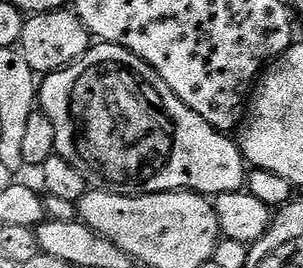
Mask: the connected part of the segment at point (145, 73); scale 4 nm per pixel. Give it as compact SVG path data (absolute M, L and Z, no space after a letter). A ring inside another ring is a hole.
M93 44L72 65L67 65L65 69L59 69L56 73L47 74L38 85L38 105L53 124L55 156L66 159L66 163L70 163L70 167L74 167L74 171L78 171L78 175L82 175L84 182L92 189L106 189L109 193L125 195L174 193L177 191L215 195L217 193L239 193L245 188L246 162L239 144L229 134L219 133L214 127L210 127L210 123L206 123L206 119L202 119L202 115L198 115L190 107L186 107L186 103L182 103L182 99L178 99L178 95L174 95L174 91L170 91L168 84L158 75L158 71L154 71L141 57L120 45ZM156 129L168 129L168 154L158 158L157 161Z

